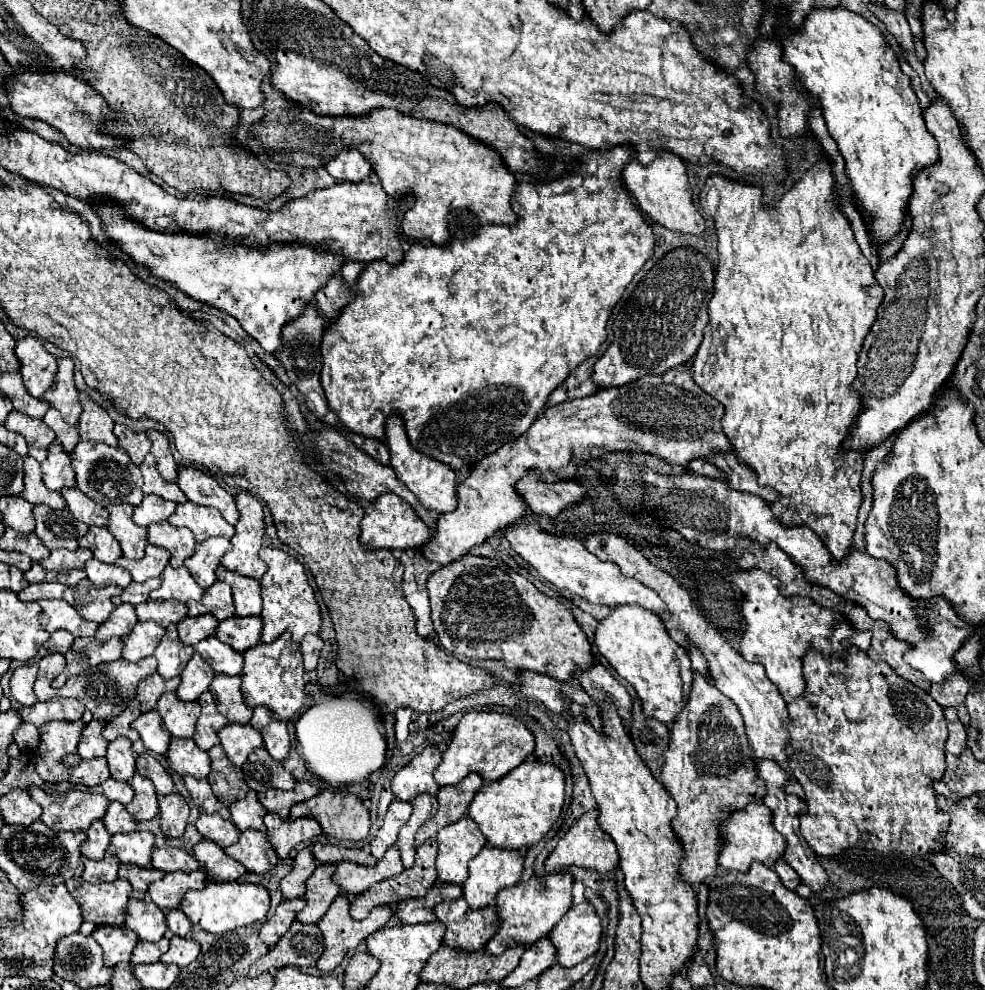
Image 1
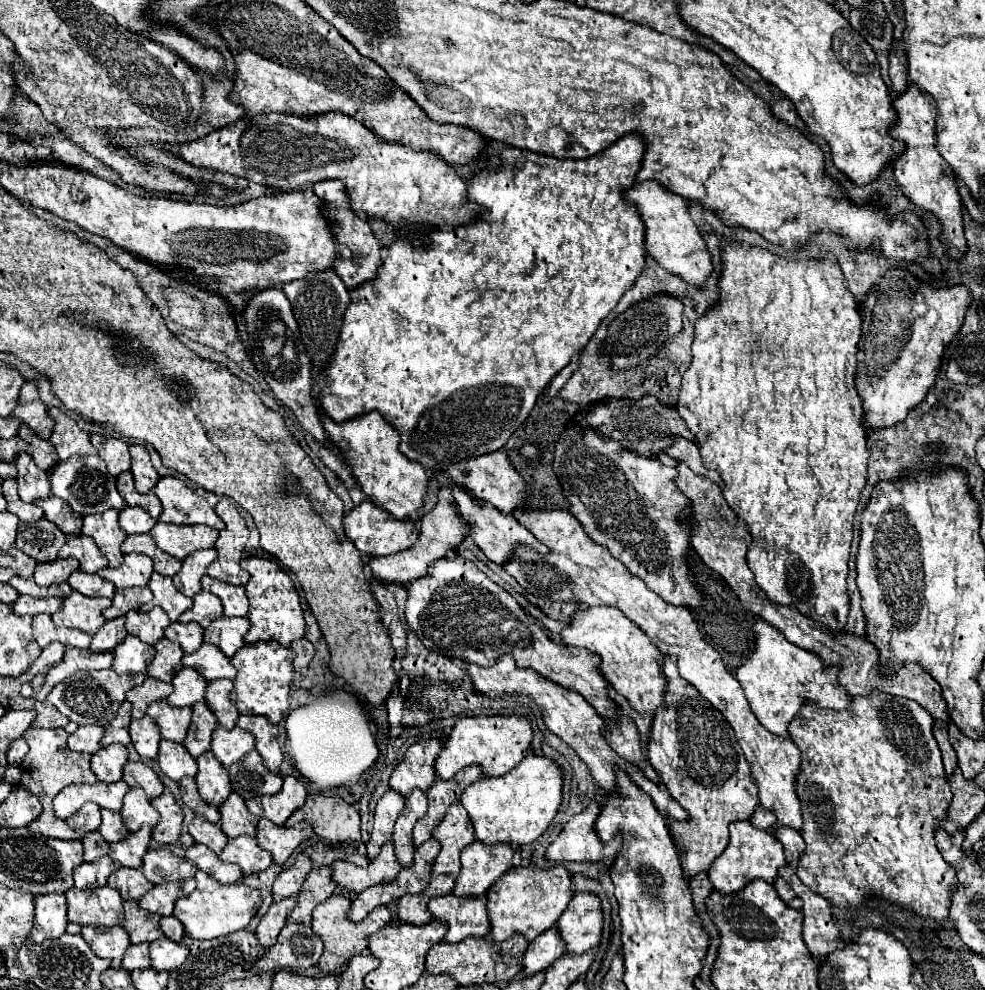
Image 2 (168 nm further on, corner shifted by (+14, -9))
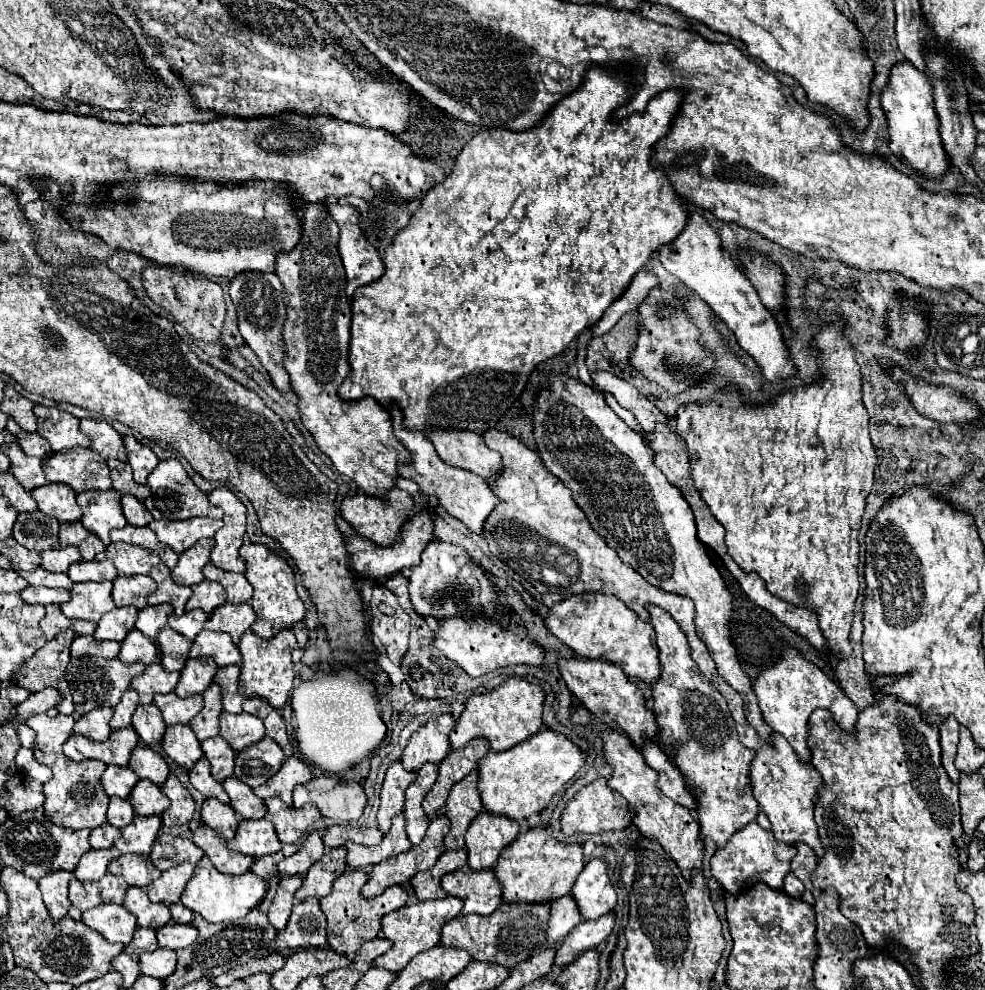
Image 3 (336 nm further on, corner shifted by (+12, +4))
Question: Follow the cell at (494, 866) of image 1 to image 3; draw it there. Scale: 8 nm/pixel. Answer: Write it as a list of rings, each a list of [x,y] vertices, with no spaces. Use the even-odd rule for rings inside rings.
[[[478,814],[466,830],[466,852],[470,870],[490,870],[496,866],[496,860],[510,842],[518,836],[518,822],[494,814]]]

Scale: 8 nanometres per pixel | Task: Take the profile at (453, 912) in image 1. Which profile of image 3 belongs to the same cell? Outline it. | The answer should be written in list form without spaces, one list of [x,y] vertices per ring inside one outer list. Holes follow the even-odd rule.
[[[456,870],[444,874],[442,888],[448,896],[456,896],[464,902],[462,916],[490,916],[502,904],[502,886],[492,870]]]

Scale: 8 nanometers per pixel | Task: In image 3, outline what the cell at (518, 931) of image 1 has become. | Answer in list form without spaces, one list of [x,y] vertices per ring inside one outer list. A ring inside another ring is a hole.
[[[534,828],[524,836],[518,836],[508,848],[502,850],[498,864],[494,866],[494,874],[502,884],[504,902],[542,904],[542,902],[552,902],[556,898],[568,896],[582,868],[584,868],[582,846],[558,842],[550,836],[550,830]]]

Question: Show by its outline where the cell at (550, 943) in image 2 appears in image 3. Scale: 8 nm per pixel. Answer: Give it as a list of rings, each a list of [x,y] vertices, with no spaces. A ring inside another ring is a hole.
[[[570,896],[556,898],[556,902],[550,904],[550,918],[548,918],[548,930],[546,930],[548,944],[554,944],[566,938],[580,922],[582,922],[582,916],[576,908],[576,902]]]

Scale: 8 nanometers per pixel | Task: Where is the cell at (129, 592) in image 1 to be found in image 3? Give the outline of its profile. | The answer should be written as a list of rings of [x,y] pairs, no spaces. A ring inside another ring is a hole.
[[[118,576],[114,580],[112,598],[116,606],[136,606],[138,610],[148,604],[148,596],[156,590],[152,576]]]

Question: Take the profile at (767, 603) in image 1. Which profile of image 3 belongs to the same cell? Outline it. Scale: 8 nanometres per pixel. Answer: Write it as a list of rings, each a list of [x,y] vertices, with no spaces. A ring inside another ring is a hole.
[[[782,648],[780,658],[768,670],[760,672],[752,688],[756,692],[762,718],[774,732],[780,732],[790,742],[790,746],[798,752],[800,758],[804,758],[804,762],[810,762],[810,752],[806,746],[806,724],[808,716],[816,708],[830,710],[838,726],[842,726],[844,730],[852,730],[858,718],[858,708],[854,706],[854,702],[814,662],[800,656],[798,648]]]

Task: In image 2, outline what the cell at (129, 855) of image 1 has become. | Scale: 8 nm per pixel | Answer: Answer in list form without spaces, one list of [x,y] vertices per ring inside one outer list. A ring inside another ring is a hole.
[[[142,827],[136,833],[130,833],[126,839],[112,843],[108,855],[120,861],[124,867],[138,869],[142,865],[142,857],[148,851],[148,843],[152,837],[152,827]]]

